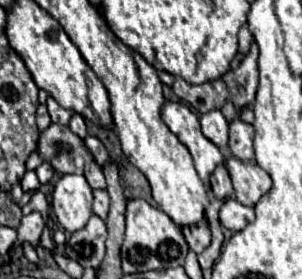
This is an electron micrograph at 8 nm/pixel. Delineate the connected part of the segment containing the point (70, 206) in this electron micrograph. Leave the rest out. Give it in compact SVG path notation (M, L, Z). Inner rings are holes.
M65 174L53 190L53 214L67 232L81 230L93 216L93 190L79 174Z

